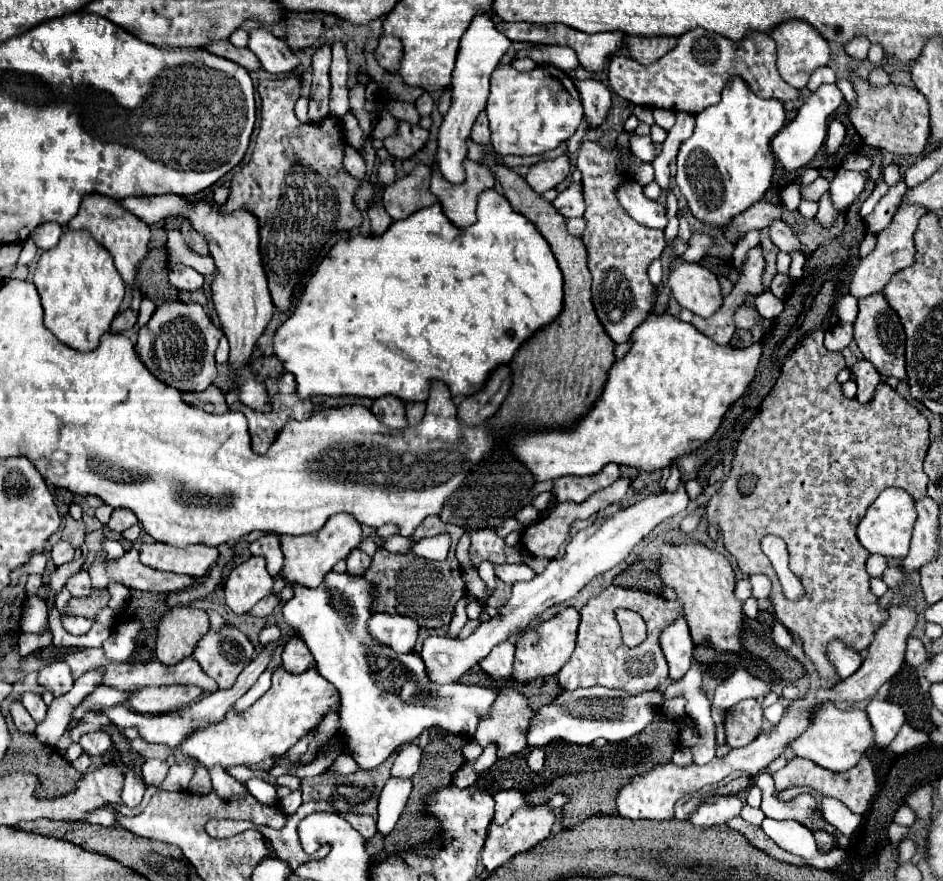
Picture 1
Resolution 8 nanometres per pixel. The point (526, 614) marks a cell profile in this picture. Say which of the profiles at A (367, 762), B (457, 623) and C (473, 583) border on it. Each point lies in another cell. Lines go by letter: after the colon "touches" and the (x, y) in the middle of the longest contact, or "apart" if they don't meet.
A: touches (430, 677)
B: touches (449, 637)
C: apart

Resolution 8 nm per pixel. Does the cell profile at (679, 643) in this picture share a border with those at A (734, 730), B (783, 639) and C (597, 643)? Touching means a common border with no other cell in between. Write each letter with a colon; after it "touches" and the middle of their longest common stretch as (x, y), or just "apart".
A: apart
B: apart
C: touches (661, 648)

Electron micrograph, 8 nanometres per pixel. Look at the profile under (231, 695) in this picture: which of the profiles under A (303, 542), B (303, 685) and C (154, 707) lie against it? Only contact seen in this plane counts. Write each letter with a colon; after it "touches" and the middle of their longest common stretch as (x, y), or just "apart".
A: apart
B: touches (204, 726)
C: touches (164, 711)

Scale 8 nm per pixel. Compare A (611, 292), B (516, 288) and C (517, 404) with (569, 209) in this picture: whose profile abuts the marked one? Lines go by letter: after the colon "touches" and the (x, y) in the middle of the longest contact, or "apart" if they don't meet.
A: touches (583, 198)
B: apart
C: touches (558, 210)

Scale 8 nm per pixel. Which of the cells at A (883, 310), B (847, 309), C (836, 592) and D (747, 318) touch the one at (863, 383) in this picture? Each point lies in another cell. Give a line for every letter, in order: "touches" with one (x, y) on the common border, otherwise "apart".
A: touches (873, 365)
B: apart
C: touches (871, 398)
D: apart

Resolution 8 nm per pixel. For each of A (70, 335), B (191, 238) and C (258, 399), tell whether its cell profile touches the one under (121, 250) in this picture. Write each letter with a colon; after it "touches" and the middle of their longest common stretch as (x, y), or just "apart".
A: touches (105, 247)
B: apart
C: touches (132, 213)

